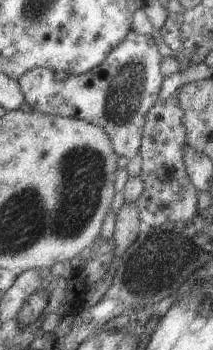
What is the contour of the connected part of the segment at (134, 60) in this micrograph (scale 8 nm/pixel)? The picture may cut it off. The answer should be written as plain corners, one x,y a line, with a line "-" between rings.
130,30
99,62
88,72
67,75
61,81
55,80
53,72
47,68
36,67
27,70
19,79
24,101
32,111
51,116
81,119
99,126
111,142
115,154
127,159
138,153
143,128
143,114
153,106
160,91
160,61
155,40

